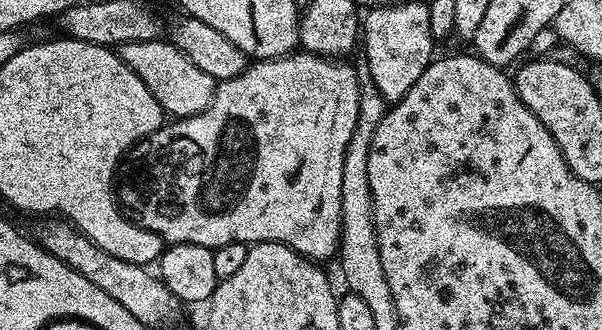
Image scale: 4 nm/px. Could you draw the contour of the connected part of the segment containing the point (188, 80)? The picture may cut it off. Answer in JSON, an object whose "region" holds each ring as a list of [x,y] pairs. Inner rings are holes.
{"region":[[[167,38],[123,43],[118,48],[118,54],[130,70],[138,73],[138,81],[142,81],[142,85],[146,85],[146,89],[150,89],[150,97],[154,97],[154,101],[158,101],[158,105],[163,109],[165,116],[185,119],[191,115],[202,113],[210,105],[210,101],[216,92],[217,80],[212,79],[210,73],[198,69],[198,65],[194,65],[194,61],[190,61],[190,57],[186,57],[186,53],[182,53],[182,49],[178,49]]]}

